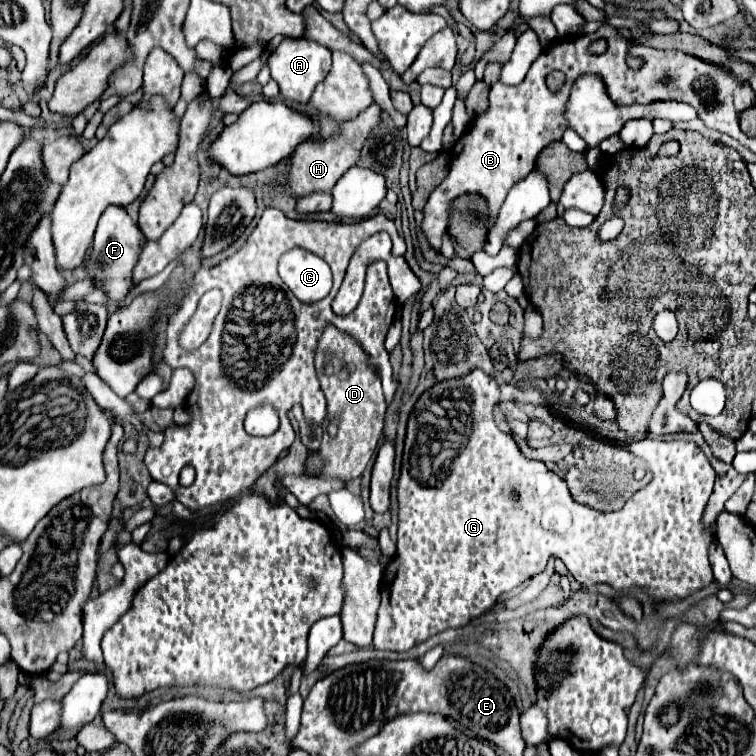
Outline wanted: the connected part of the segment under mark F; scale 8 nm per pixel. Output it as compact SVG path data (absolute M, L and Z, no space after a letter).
M120 206L106 208L104 214L100 216L100 222L98 222L98 228L96 228L96 234L94 234L92 252L86 258L88 274L94 276L100 282L100 288L104 288L108 292L108 302L106 304L120 302L130 292L132 270L138 262L142 246L144 246L144 234L136 226L136 222L132 222L126 208L120 208Z

